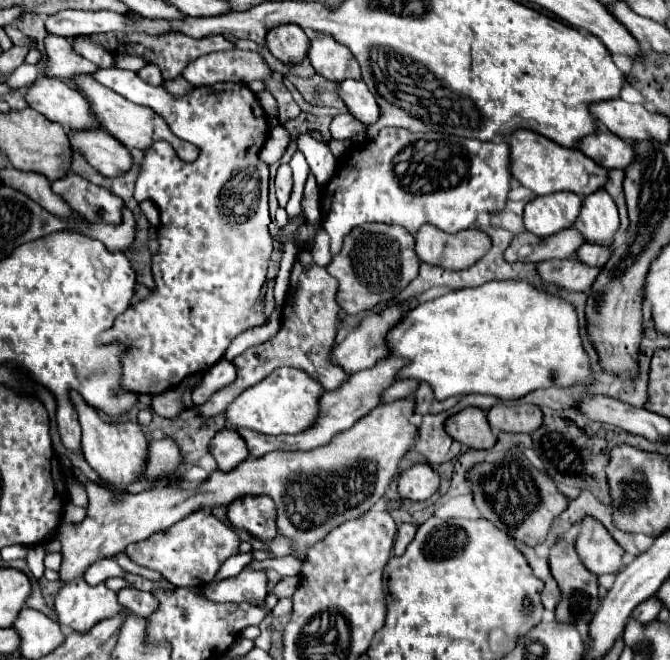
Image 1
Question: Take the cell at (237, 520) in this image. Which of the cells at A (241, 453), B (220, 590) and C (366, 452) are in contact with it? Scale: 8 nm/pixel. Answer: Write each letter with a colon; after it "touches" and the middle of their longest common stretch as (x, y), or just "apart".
A: apart
B: apart
C: touches (265, 495)

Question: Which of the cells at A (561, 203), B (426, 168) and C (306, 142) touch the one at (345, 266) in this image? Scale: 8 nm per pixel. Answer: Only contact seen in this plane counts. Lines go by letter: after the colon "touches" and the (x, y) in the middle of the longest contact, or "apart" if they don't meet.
A: apart
B: touches (374, 222)
C: apart

